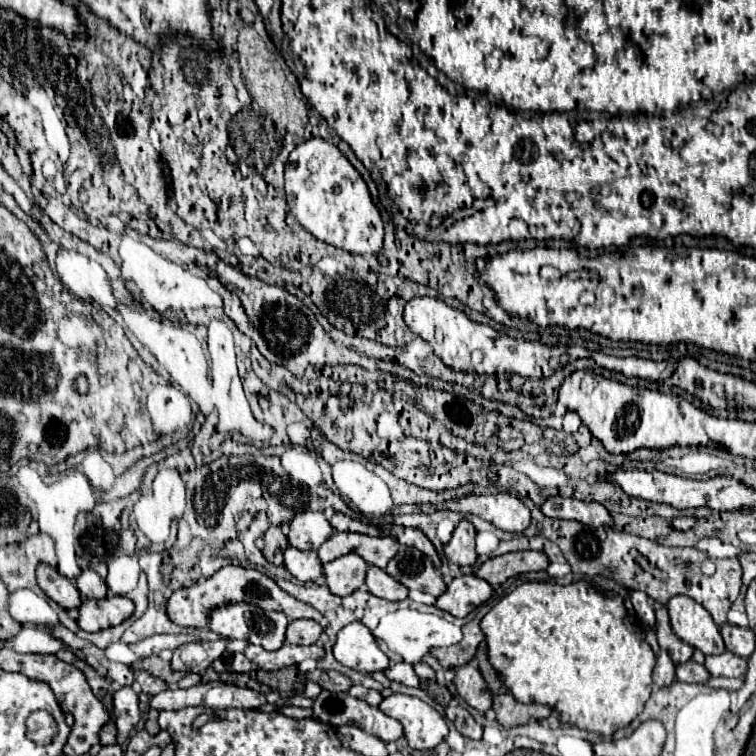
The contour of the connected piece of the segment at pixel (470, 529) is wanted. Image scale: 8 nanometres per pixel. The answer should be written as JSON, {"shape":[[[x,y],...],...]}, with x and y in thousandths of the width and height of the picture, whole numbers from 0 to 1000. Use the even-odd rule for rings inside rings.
{"shape":[[[612,687],[602,702],[597,716],[589,721],[589,734],[597,745],[604,747],[628,747],[631,729],[628,729],[628,697],[618,687]]]}

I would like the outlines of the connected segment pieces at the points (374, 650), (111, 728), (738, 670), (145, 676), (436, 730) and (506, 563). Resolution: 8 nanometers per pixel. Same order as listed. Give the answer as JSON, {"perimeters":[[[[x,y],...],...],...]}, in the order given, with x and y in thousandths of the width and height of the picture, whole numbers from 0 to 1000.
{"perimeters":[[[[462,824],[448,835],[440,866],[451,880],[478,890],[509,888],[515,882],[512,866],[501,858],[493,837],[478,824]]],[[[147,946],[147,951],[139,956],[139,962],[131,970],[131,983],[134,985],[149,985],[152,972],[155,972],[155,964],[152,964],[152,954],[149,954],[149,946]]],[[[964,861],[954,866],[933,869],[933,882],[943,896],[980,896],[988,890],[988,872],[975,869]]],[[[184,888],[184,890],[181,890],[181,903],[187,906],[187,914],[194,917],[194,919],[208,919],[208,917],[224,911],[224,906],[221,906],[218,901],[197,893],[194,888]]],[[[522,917],[509,922],[501,938],[533,959],[536,975],[546,991],[573,991],[594,970],[589,951],[552,922]]],[[[684,729],[684,731],[668,731],[644,739],[631,761],[642,766],[644,771],[668,771],[673,763],[694,758],[694,755],[721,755],[726,747],[726,739],[716,729]]]]}

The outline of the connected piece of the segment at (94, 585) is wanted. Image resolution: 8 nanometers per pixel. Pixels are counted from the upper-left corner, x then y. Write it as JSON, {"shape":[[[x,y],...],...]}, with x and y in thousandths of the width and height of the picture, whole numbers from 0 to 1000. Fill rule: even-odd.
{"shape":[[[112,753],[102,763],[102,779],[104,779],[107,790],[115,790],[115,792],[139,792],[139,787],[142,787],[139,769],[123,753]]]}

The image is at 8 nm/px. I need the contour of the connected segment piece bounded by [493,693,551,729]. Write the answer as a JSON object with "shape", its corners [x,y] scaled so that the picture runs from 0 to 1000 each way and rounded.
{"shape":[[[665,917],[665,919],[655,919],[652,922],[652,940],[657,946],[657,954],[673,964],[673,962],[684,962],[684,959],[694,959],[702,951],[718,951],[726,948],[729,935],[724,933],[710,933],[710,930],[684,930],[679,925],[676,917]]]}

